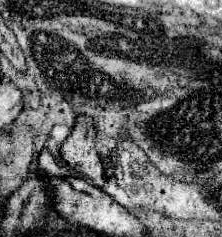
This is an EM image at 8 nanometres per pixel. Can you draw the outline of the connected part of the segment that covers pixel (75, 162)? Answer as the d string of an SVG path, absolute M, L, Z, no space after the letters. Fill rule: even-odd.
M80 116L76 120L72 134L60 148L60 158L68 166L78 168L82 176L90 178L98 188L102 188L104 166L102 166L102 158L94 144L94 124L88 116Z

